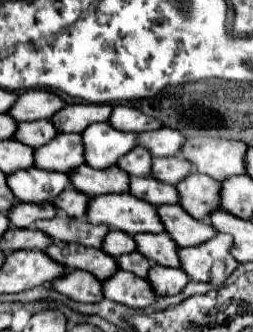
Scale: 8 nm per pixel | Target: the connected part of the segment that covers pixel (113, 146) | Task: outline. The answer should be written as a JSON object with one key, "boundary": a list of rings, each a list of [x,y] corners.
{"boundary":[[[109,122],[91,124],[91,128],[87,128],[81,136],[87,144],[87,164],[93,168],[115,166],[121,156],[137,146],[135,132],[121,132]]]}

